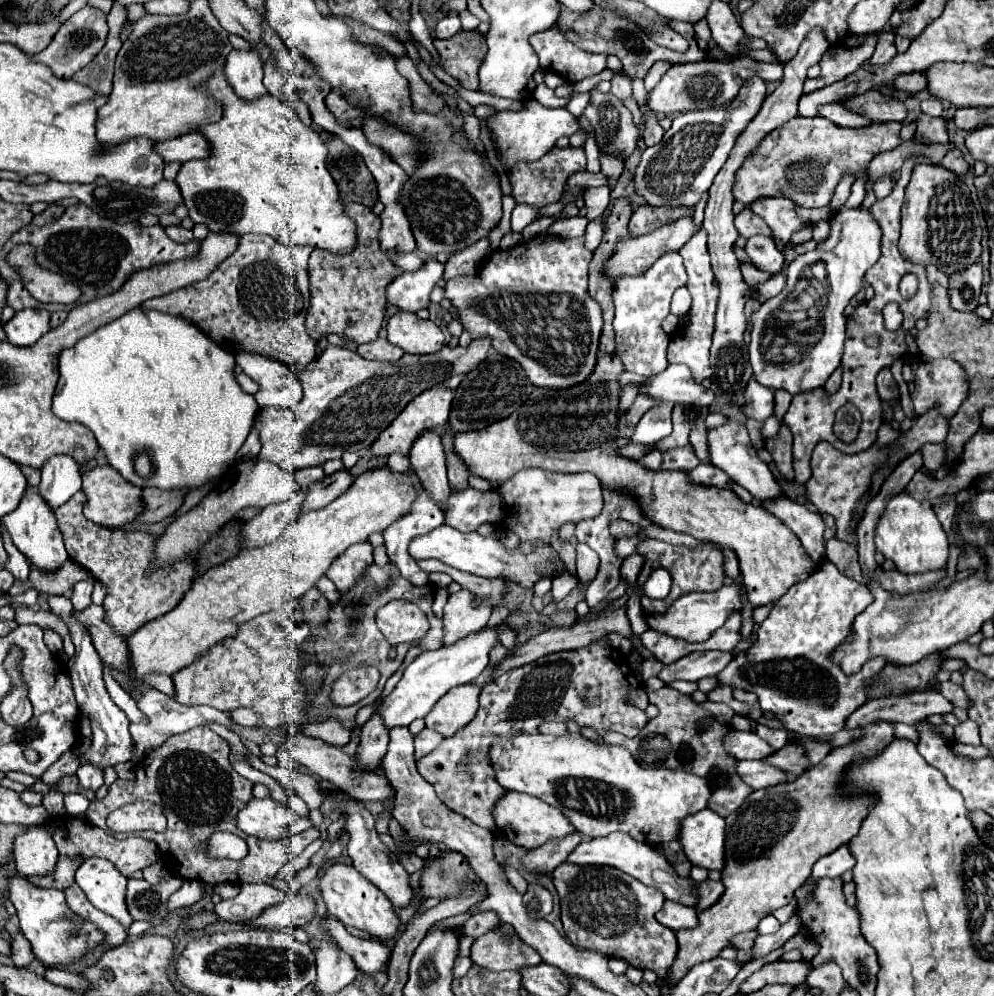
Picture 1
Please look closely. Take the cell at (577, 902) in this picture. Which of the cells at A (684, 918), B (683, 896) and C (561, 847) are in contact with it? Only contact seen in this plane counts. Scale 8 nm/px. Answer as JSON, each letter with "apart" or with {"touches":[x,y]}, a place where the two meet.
{"A":{"touches":[660,922]},"B":{"touches":[623,872]},"C":{"touches":[557,866]}}

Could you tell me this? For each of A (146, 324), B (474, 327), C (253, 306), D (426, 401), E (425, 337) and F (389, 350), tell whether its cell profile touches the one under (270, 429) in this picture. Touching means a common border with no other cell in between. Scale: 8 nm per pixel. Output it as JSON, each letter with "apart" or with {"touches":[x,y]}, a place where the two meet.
{"A":{"touches":[255,417]},"B":{"touches":[488,337]},"C":{"touches":[312,360]},"D":{"touches":[402,411]},"E":{"touches":[425,353]},"F":{"touches":[377,360]}}

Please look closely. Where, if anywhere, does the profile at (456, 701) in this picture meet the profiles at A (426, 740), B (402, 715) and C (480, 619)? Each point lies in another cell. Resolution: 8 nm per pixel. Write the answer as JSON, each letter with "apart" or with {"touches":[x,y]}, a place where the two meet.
{"A":{"touches":[436,731]},"B":{"touches":[443,695]},"C":"apart"}

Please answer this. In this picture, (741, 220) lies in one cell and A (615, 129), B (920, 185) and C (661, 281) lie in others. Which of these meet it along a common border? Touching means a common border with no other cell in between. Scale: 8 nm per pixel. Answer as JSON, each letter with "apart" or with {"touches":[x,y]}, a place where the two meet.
{"A":"apart","B":"apart","C":"apart"}

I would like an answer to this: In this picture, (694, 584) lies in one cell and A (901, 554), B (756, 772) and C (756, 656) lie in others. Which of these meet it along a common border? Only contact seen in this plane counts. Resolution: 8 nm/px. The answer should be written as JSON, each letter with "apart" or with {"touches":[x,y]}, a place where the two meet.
{"A":"apart","B":"apart","C":"apart"}

